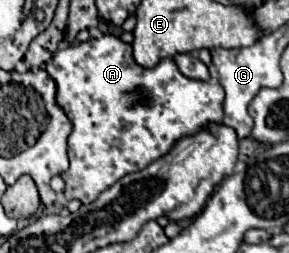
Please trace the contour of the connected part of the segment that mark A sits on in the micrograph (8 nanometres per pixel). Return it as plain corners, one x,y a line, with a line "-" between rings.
111,34
59,50
47,62
45,70
57,84
57,104
73,124
73,132
67,140
69,170
61,174
65,180
63,196
67,200
77,198
83,204
91,204
103,190
107,190
125,174
139,172
153,160
167,154
179,138
195,134
197,130
205,128
207,122
223,122
225,94
217,80
191,80
179,72
173,58
161,60
153,68
141,68
131,56
131,44

